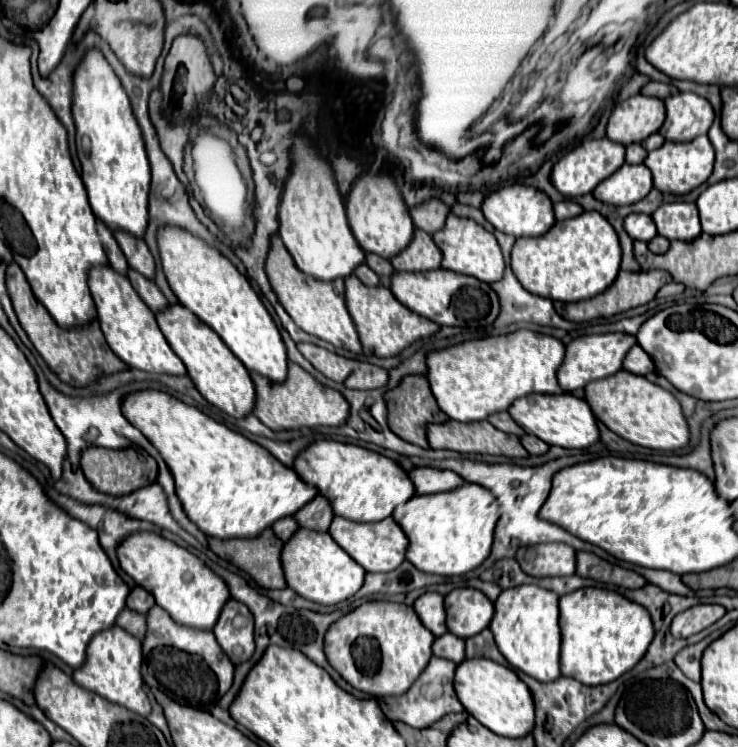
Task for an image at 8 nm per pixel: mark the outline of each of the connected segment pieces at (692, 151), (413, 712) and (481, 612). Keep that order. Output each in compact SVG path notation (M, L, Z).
M699 136L691 142L665 142L661 148L651 150L645 158L645 166L653 174L653 186L661 192L671 192L671 194L689 194L695 190L699 184L703 184L711 172L713 172L713 146L707 136Z
M431 658L431 662L427 664L427 668L423 670L423 674L419 676L419 680L415 682L415 686L411 686L411 690L407 690L407 694L399 696L399 698L381 698L379 706L385 712L385 716L395 722L405 722L413 728L427 728L431 724L435 724L439 718L443 718L445 714L451 712L465 712L463 704L459 702L455 690L453 690L453 680L455 680L455 670L457 664L451 660L443 660L443 658Z
M457 588L445 596L447 628L459 638L477 636L489 628L495 608L493 602L475 588Z

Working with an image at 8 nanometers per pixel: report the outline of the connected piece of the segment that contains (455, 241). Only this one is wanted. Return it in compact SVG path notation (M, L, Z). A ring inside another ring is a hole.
M449 214L445 226L433 234L433 240L443 254L443 262L441 262L443 268L459 272L459 274L475 276L487 284L503 278L505 260L503 260L501 248L499 248L495 236L491 232L487 232L483 226L479 226L475 220L457 218L455 214Z

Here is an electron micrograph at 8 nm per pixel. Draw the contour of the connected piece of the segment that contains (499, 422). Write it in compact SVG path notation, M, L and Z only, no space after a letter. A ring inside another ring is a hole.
M507 412L493 414L493 416L489 418L489 422L491 422L495 428L499 428L499 430L503 430L503 432L507 432L507 434L515 434L515 436L523 436L523 434L525 434L525 430L523 430Z

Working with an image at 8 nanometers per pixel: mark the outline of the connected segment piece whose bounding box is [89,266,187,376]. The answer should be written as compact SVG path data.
M95 268L89 274L89 290L95 300L97 316L101 330L105 334L107 344L111 350L129 366L143 372L153 374L171 374L171 376L185 376L185 364L167 344L165 336L161 334L155 314L147 308L147 304L137 296L129 280L121 274L117 274L113 268Z

